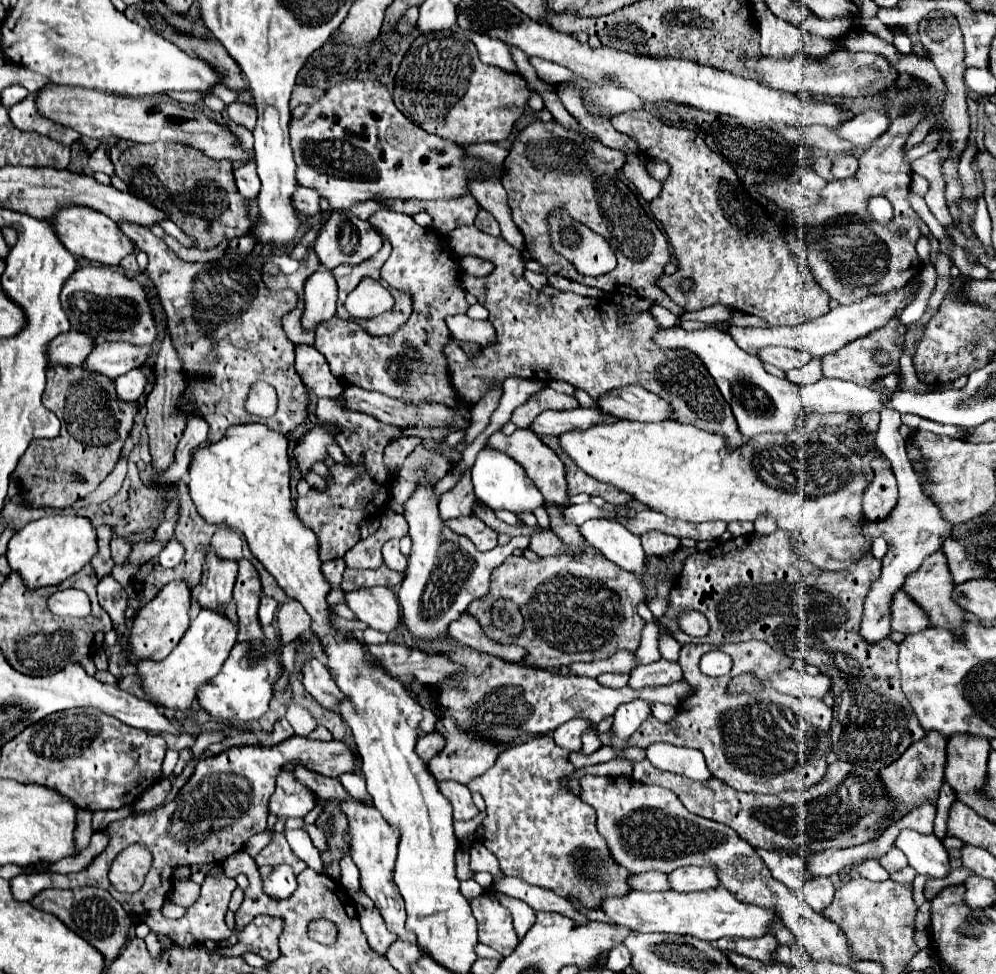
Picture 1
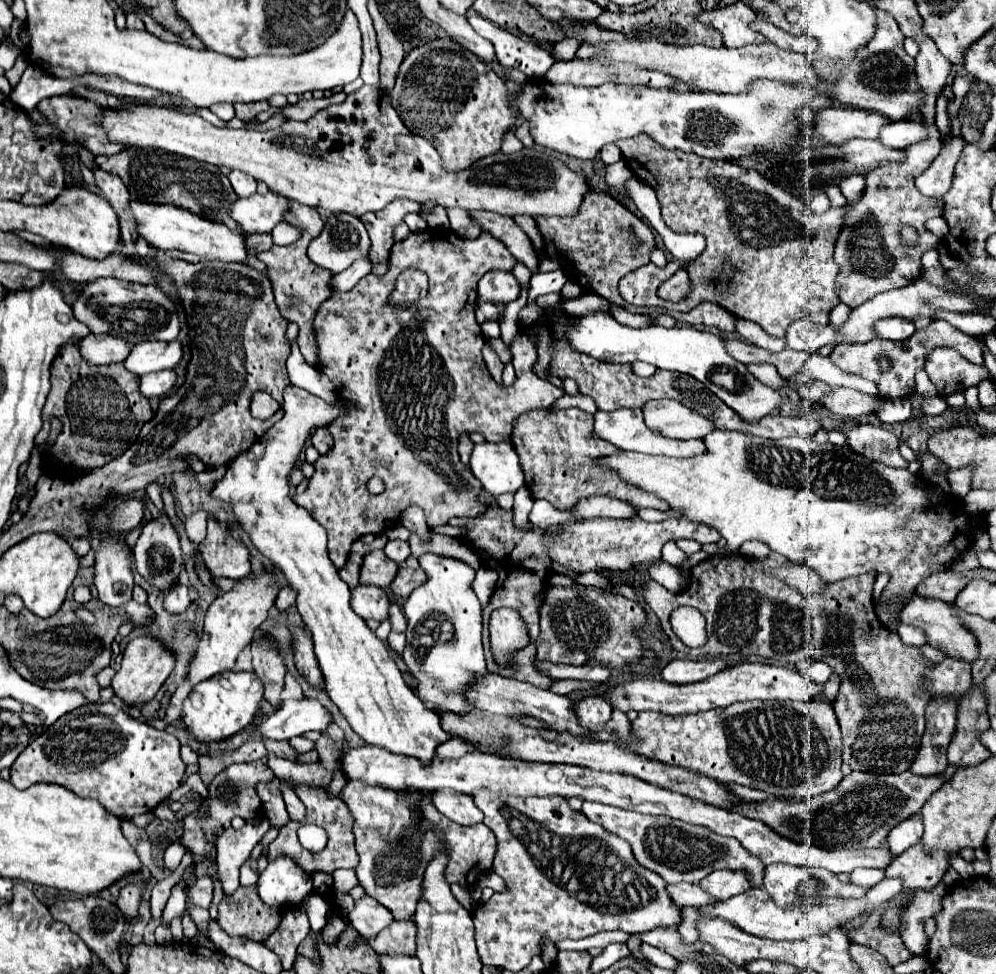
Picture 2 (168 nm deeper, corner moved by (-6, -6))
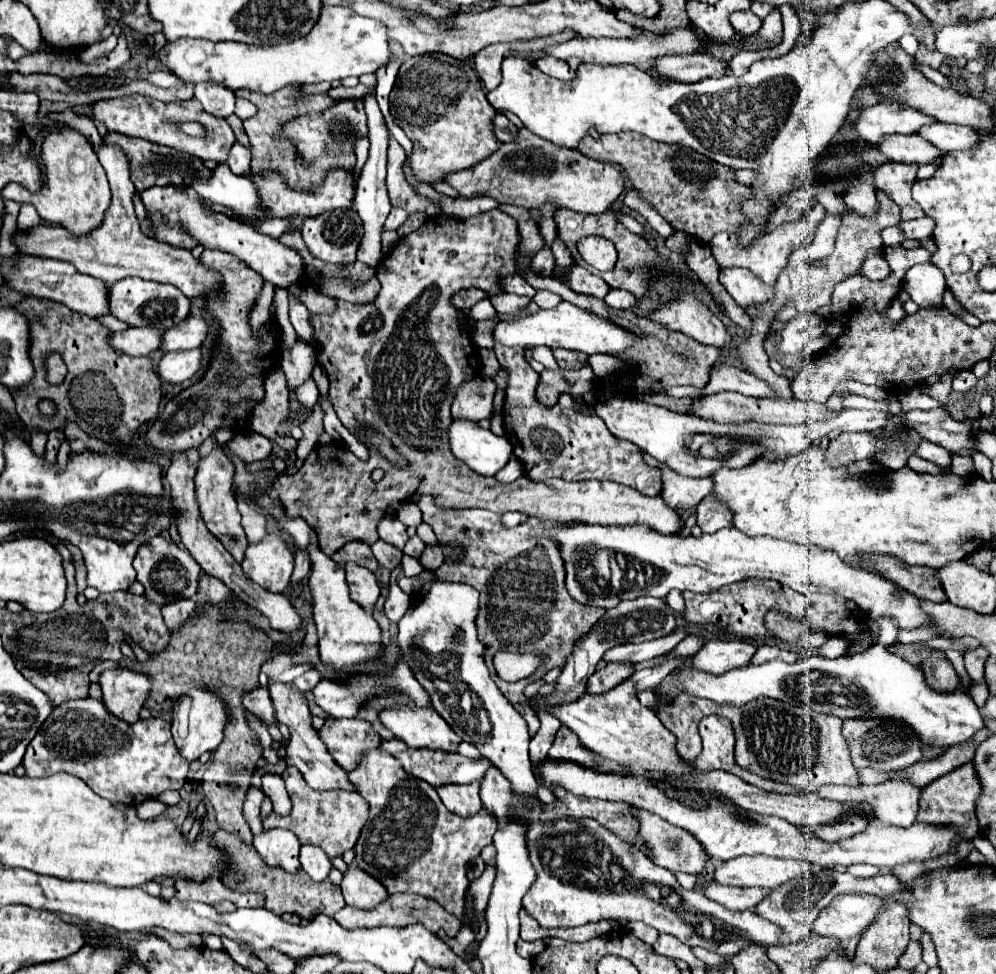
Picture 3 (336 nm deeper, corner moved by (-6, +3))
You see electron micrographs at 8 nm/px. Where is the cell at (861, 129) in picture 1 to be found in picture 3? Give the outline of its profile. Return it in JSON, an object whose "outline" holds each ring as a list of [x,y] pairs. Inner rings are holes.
{"outline":[[[932,124],[924,126],[918,132],[922,138],[930,140],[934,146],[938,146],[942,152],[952,152],[952,150],[970,150],[980,142],[980,134],[968,126],[958,126],[958,124]]]}

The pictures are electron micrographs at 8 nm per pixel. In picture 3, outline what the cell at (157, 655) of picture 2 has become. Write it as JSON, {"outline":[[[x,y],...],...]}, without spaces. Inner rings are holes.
{"outline":[[[126,668],[104,670],[98,684],[102,688],[102,702],[110,714],[122,718],[126,724],[138,722],[138,712],[144,706],[152,686],[148,676],[134,674]]]}

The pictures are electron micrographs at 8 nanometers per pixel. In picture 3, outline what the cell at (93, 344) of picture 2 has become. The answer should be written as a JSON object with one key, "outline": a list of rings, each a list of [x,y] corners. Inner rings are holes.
{"outline":[[[128,328],[112,334],[112,346],[130,356],[148,356],[162,344],[162,330],[150,328]]]}

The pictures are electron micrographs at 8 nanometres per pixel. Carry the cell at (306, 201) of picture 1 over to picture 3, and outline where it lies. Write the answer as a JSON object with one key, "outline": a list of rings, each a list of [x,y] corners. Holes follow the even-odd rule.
{"outline":[[[220,162],[216,166],[216,170],[212,170],[212,176],[206,180],[206,182],[194,182],[192,186],[200,198],[204,200],[210,200],[214,204],[220,204],[220,206],[226,206],[226,208],[232,208],[234,212],[242,214],[246,220],[252,222],[252,226],[262,232],[262,234],[268,234],[268,236],[274,236],[274,238],[280,238],[284,232],[292,232],[296,230],[288,220],[280,220],[280,218],[274,218],[270,214],[266,214],[266,210],[260,206],[260,200],[258,200],[258,190],[254,188],[254,184],[242,176],[236,176],[230,166],[226,166],[226,162]]]}

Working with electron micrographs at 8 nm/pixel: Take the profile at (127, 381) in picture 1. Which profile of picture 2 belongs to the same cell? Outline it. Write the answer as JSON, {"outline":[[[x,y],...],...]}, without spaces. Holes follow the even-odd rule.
{"outline":[[[158,371],[158,373],[148,373],[140,377],[140,393],[144,397],[162,397],[166,395],[176,383],[176,373],[174,371]]]}

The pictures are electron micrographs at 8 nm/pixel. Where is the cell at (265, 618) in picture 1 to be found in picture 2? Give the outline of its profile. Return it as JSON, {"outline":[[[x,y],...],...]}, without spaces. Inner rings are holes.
{"outline":[[[284,587],[284,589],[280,589],[274,607],[276,607],[278,611],[286,611],[290,605],[294,605],[294,601],[296,601],[294,589],[292,589],[292,587]]]}

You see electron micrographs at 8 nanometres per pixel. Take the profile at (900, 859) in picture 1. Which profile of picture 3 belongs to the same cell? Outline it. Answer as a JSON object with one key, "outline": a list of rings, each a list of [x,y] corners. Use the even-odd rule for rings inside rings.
{"outline":[[[840,894],[820,912],[814,924],[814,932],[848,942],[852,936],[866,932],[866,926],[874,922],[882,908],[884,902],[878,896]]]}

